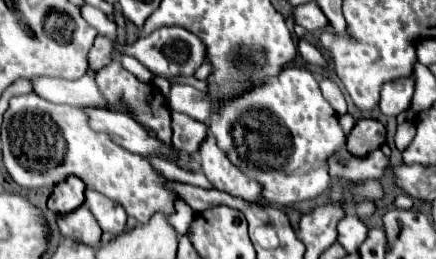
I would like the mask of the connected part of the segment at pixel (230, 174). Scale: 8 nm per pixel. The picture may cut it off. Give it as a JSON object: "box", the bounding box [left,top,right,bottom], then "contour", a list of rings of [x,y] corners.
{"box":[199,134,259,202],"contour":[[[211,134],[203,142],[203,148],[199,150],[199,162],[207,176],[207,180],[213,184],[213,188],[223,190],[233,196],[241,196],[247,202],[255,202],[255,196],[259,196],[259,184],[255,180],[247,180],[229,160],[219,152],[215,140],[211,140]]]}

